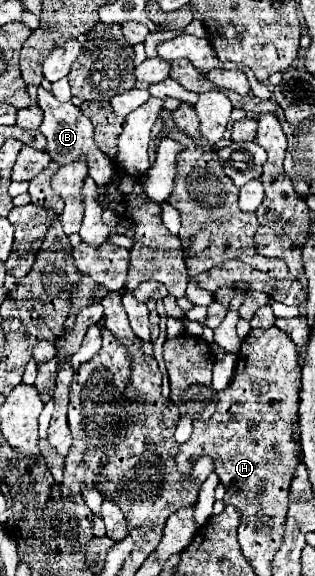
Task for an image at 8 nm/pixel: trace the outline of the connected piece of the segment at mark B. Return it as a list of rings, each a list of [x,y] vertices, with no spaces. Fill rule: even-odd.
[[[39,86],[39,108],[45,112],[45,120],[41,124],[41,134],[47,140],[47,148],[45,152],[51,156],[53,162],[57,162],[59,166],[63,164],[71,164],[75,160],[85,160],[87,168],[89,168],[89,178],[95,180],[97,186],[105,186],[109,184],[109,180],[115,176],[115,166],[113,162],[107,158],[107,154],[103,154],[95,140],[93,140],[93,124],[91,120],[71,102],[57,102],[55,96],[47,90],[43,90]]]

